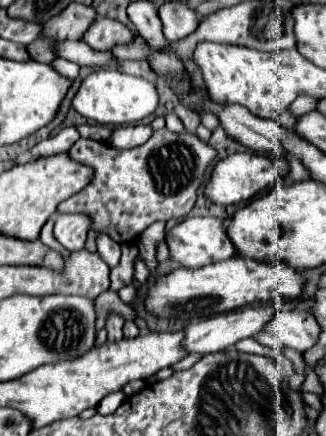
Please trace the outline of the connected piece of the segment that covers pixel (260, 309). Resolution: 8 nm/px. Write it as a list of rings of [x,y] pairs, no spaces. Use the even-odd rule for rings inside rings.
[[[260,304],[260,306],[244,306],[240,310],[232,310],[232,312],[224,312],[224,314],[216,314],[204,322],[196,322],[196,324],[188,324],[184,328],[186,340],[184,346],[188,348],[188,352],[198,352],[198,354],[210,354],[210,352],[220,352],[226,350],[228,346],[236,344],[242,338],[254,336],[262,330],[266,330],[266,326],[272,322],[272,316],[276,314],[276,310],[270,304]]]

